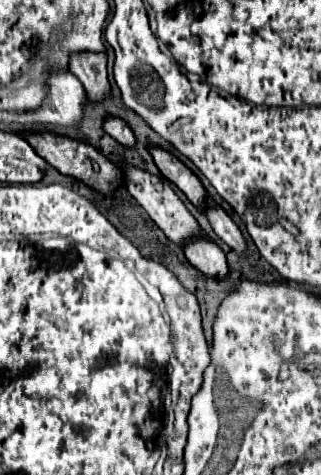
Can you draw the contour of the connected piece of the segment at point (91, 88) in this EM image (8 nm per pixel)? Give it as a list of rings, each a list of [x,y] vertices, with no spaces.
[[[72,54],[70,72],[82,82],[90,102],[102,102],[110,96],[110,82],[106,74],[104,54]]]

